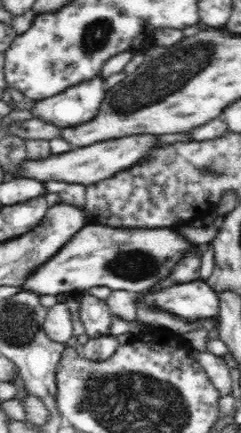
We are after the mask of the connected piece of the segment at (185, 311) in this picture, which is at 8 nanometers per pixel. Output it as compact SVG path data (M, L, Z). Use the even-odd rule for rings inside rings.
M200 278L144 294L144 303L174 313L185 322L216 318L220 299L215 289Z

